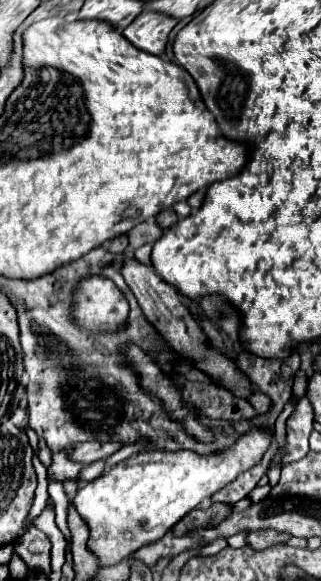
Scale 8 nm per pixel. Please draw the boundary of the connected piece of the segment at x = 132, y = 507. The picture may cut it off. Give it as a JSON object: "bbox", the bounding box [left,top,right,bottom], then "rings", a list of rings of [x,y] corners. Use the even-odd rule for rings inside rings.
{"bbox":[72,429,272,565],"rings":[[[252,429],[244,437],[240,437],[224,453],[204,457],[204,455],[198,455],[198,453],[192,453],[192,451],[176,451],[176,453],[168,453],[168,451],[148,451],[146,453],[146,451],[142,451],[142,453],[118,463],[116,467],[104,471],[98,479],[80,487],[76,497],[72,499],[74,509],[84,519],[84,523],[88,525],[88,531],[90,531],[88,551],[98,557],[100,565],[116,565],[116,563],[128,559],[130,555],[134,555],[140,547],[144,547],[152,541],[158,541],[186,513],[196,509],[200,501],[212,497],[216,491],[220,491],[224,485],[234,481],[246,469],[258,465],[264,451],[270,445],[270,441],[272,441],[272,431],[270,429]]]}

